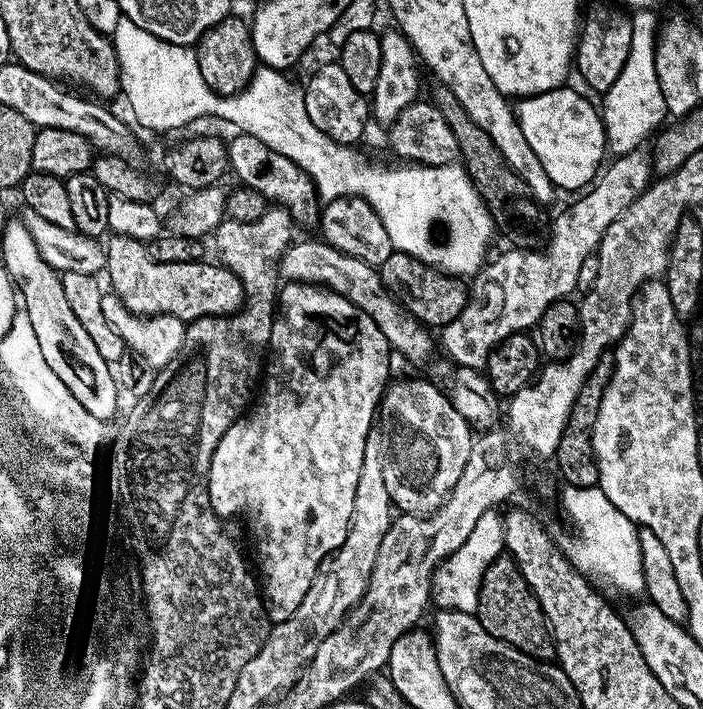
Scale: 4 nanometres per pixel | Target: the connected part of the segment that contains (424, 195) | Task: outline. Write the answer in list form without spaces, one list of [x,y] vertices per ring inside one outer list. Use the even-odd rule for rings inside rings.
[[[122,18],[118,22],[118,26],[110,34],[112,45],[116,48],[116,57],[120,63],[120,86],[122,89],[123,99],[128,99],[128,108],[132,111],[132,116],[144,128],[149,128],[152,132],[168,132],[171,128],[184,128],[187,124],[192,124],[195,120],[200,120],[203,116],[217,116],[220,120],[225,120],[228,124],[233,124],[236,130],[239,130],[243,135],[253,136],[262,142],[266,142],[266,146],[270,146],[270,150],[278,150],[278,154],[286,154],[286,158],[290,158],[290,162],[294,162],[311,178],[313,184],[321,201],[327,202],[330,200],[337,200],[343,196],[360,196],[364,201],[371,206],[378,214],[378,218],[384,226],[386,232],[390,234],[390,242],[393,249],[398,252],[405,252],[414,258],[418,258],[423,264],[428,265],[429,268],[438,268],[441,272],[448,273],[449,276],[457,278],[471,278],[484,267],[486,257],[489,255],[488,243],[492,240],[492,231],[494,225],[492,223],[492,216],[488,213],[487,206],[484,205],[484,200],[480,196],[479,190],[472,185],[472,179],[464,171],[459,163],[453,162],[450,164],[434,164],[431,166],[402,166],[406,168],[387,168],[384,164],[371,164],[366,157],[360,152],[355,152],[355,147],[347,144],[339,144],[334,142],[326,134],[322,134],[322,130],[318,130],[318,126],[314,126],[314,122],[310,122],[310,118],[306,114],[306,102],[304,101],[304,94],[301,85],[298,83],[291,84],[287,80],[285,73],[280,70],[273,70],[267,66],[257,67],[256,71],[252,74],[252,79],[249,80],[246,87],[237,92],[234,96],[221,96],[212,89],[206,82],[206,78],[202,78],[202,70],[198,66],[198,58],[195,51],[187,44],[171,44],[165,40],[159,40],[154,34],[150,34],[146,30],[142,30],[142,26],[138,26],[130,19]]]

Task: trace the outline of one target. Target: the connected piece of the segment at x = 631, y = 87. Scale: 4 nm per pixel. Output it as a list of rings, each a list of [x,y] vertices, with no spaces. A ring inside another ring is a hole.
[[[641,26],[634,28],[628,61],[614,84],[603,93],[602,100],[604,134],[613,153],[629,152],[641,147],[645,143],[644,135],[665,123],[668,107],[662,98],[662,86],[658,86],[655,35],[648,36],[647,30]]]

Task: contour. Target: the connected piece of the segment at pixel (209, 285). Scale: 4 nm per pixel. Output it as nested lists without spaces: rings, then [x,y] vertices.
[[[112,234],[106,240],[106,273],[112,283],[111,291],[125,304],[135,316],[173,316],[185,322],[191,322],[203,316],[231,316],[244,307],[244,287],[239,278],[223,263],[209,262],[154,262],[145,241],[129,236]]]

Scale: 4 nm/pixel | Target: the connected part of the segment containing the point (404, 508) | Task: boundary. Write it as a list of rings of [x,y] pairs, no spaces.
[[[396,378],[385,387],[378,409],[378,431],[384,445],[382,478],[386,478],[386,494],[401,513],[427,516],[447,498],[462,470],[466,470],[466,458],[470,458],[470,446],[474,439],[473,429],[466,418],[453,406],[449,393],[435,388],[428,380]]]

